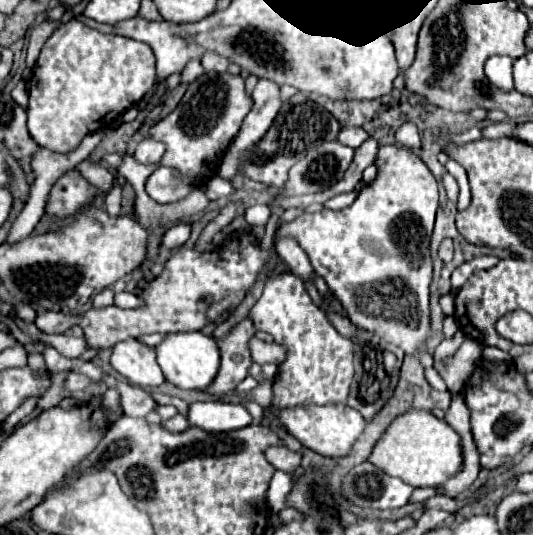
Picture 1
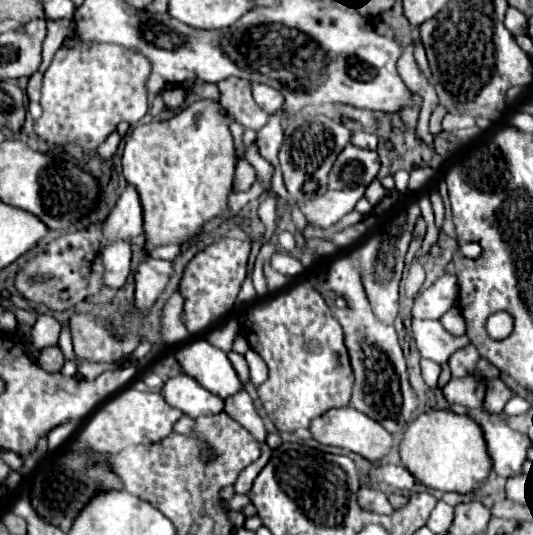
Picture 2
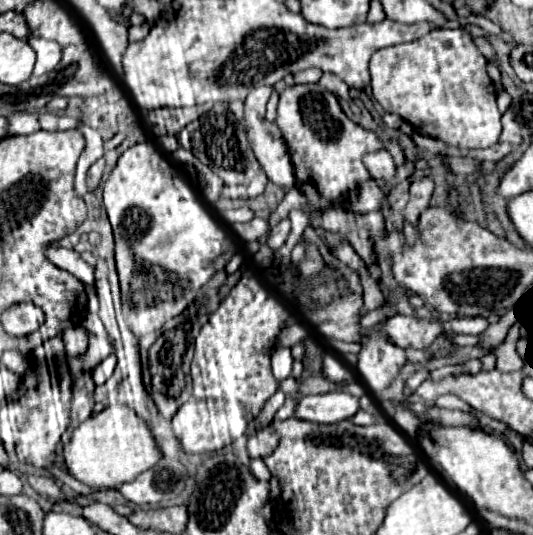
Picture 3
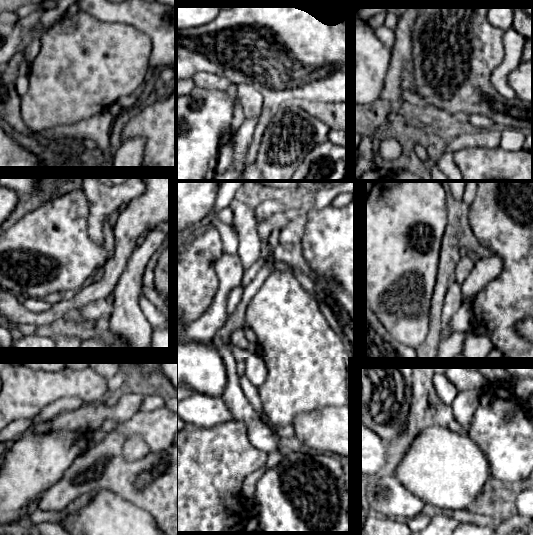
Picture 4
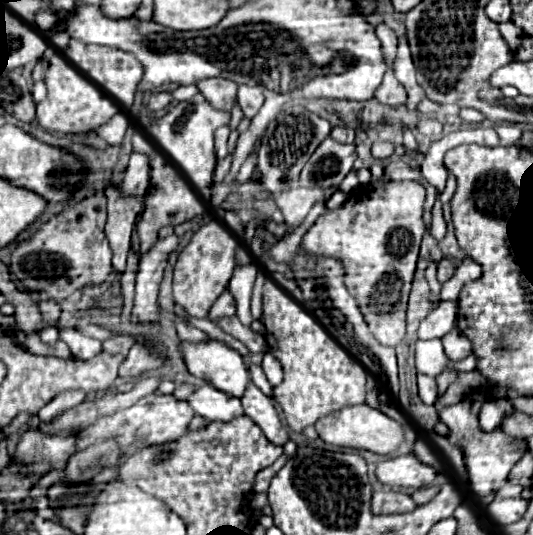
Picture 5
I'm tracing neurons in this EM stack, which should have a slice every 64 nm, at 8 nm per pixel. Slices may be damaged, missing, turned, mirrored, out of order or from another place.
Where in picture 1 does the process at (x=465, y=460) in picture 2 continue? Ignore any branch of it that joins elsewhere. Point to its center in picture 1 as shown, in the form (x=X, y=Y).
(x=423, y=451)

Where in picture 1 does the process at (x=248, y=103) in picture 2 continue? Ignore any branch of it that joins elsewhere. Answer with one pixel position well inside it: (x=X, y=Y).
(x=212, y=63)

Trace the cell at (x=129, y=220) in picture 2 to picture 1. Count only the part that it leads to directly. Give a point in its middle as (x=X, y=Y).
(x=151, y=151)

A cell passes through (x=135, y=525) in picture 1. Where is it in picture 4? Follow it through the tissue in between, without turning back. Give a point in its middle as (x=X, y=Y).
(x=114, y=534)

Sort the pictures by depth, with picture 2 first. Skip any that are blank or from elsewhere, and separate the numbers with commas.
2, 5, 4, 3, 1

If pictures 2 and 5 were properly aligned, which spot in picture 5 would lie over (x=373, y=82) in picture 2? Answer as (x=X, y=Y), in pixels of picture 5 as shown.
(x=354, y=71)

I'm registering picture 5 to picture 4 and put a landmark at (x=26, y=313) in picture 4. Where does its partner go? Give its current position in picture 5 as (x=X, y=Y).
(x=43, y=317)

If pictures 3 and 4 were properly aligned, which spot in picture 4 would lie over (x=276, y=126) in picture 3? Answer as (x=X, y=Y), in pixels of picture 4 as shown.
(x=233, y=124)

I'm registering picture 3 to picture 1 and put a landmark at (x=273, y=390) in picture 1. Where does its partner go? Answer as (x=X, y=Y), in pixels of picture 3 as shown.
(x=271, y=381)

